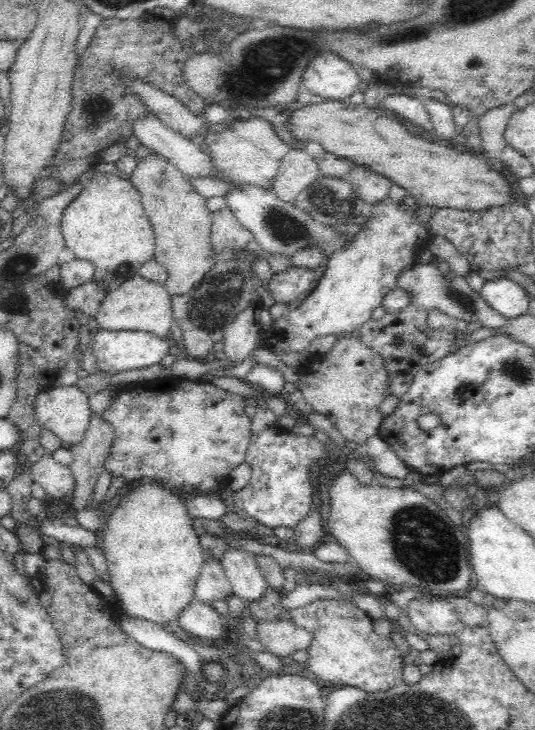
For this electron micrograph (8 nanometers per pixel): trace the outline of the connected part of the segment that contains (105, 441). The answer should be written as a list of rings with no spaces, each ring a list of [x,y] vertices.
[[[92,415],[84,438],[70,448],[73,461],[69,469],[74,478],[74,490],[69,497],[69,506],[79,511],[89,507],[98,476],[106,457],[110,454],[113,430],[102,416]]]

